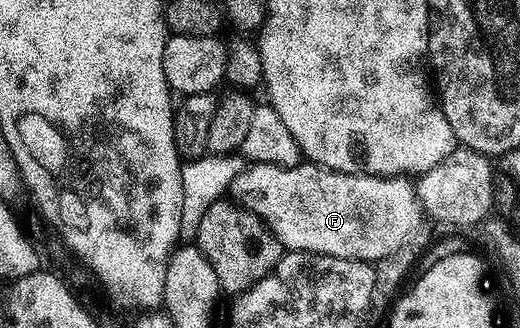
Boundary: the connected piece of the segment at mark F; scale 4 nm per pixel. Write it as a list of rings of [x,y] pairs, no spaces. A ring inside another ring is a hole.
[[[300,162],[291,168],[283,168],[280,164],[254,163],[237,176],[229,192],[266,221],[284,249],[316,252],[318,256],[378,262],[393,254],[393,250],[397,250],[397,246],[401,246],[401,242],[405,242],[405,238],[409,238],[409,234],[420,228],[425,220],[416,181],[406,175],[366,176],[364,172],[338,172],[310,162]]]

